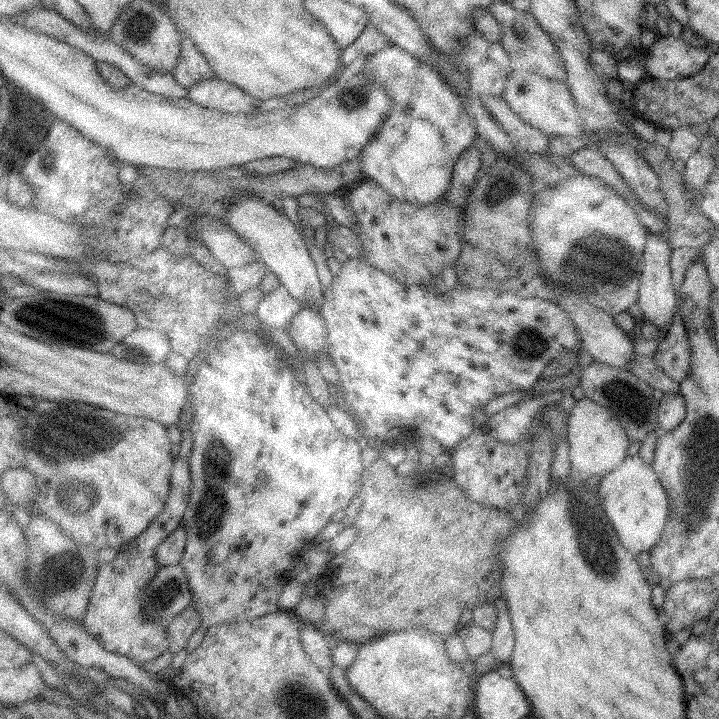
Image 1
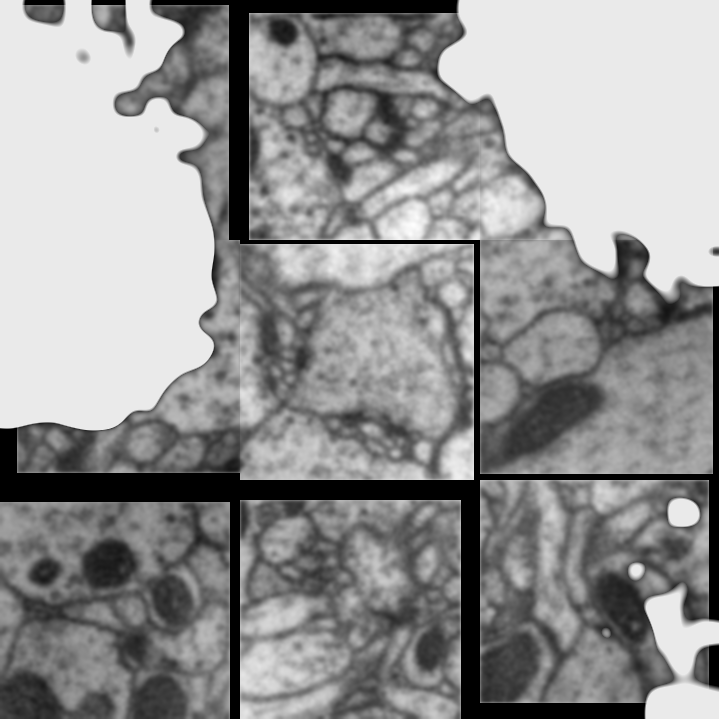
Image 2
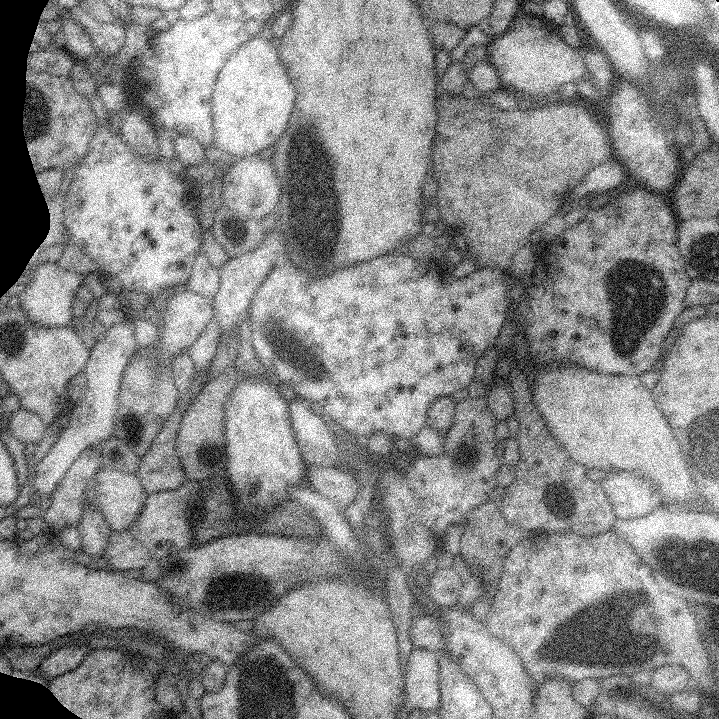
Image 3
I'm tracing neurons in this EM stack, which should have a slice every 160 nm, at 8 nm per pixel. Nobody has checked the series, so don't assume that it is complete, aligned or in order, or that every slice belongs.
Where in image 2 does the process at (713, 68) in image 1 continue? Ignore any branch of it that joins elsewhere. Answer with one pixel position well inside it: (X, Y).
(384, 130)

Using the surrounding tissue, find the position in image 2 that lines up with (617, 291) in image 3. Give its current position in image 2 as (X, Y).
(95, 546)

